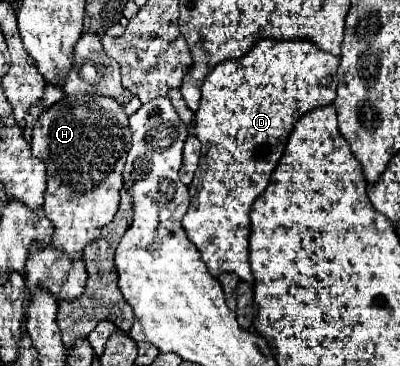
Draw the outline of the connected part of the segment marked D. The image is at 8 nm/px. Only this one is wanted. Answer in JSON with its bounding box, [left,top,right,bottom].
[184,38,338,282]

